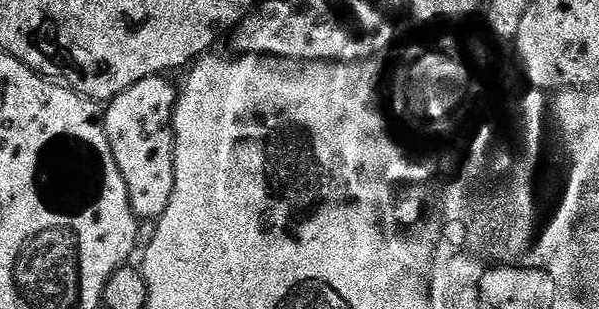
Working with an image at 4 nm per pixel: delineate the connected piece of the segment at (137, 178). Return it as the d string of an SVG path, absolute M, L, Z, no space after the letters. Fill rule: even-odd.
M168 76L148 77L135 87L123 91L108 102L103 113L103 124L107 131L107 139L113 148L115 159L119 163L121 173L129 185L129 193L133 196L133 208L138 218L156 219L167 211L167 203L171 203L171 191L175 187L175 155L173 154L173 112L179 96L178 86L169 82Z

